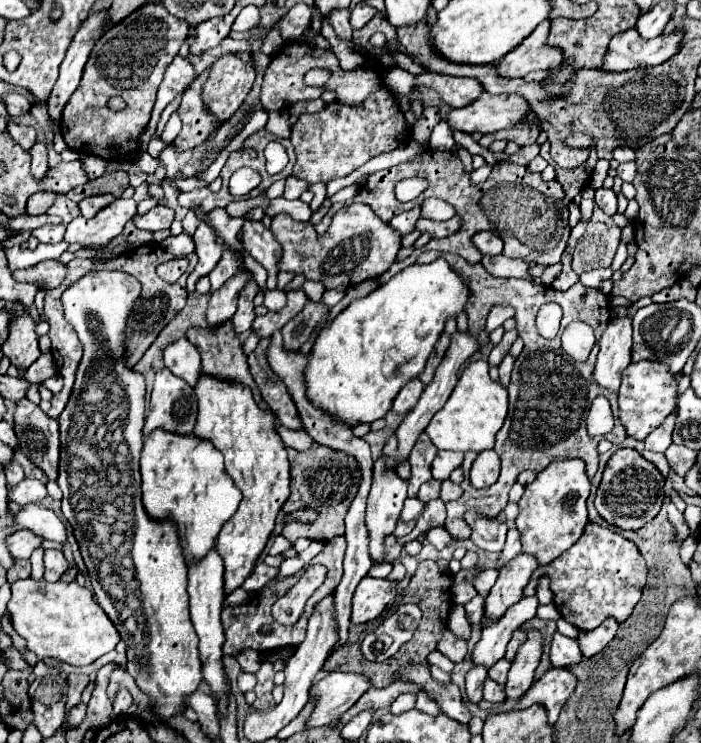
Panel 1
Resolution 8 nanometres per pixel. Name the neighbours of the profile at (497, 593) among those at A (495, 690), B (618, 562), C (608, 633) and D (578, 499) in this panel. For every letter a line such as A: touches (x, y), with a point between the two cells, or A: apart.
A: apart
B: touches (529, 579)
C: apart
D: touches (531, 556)

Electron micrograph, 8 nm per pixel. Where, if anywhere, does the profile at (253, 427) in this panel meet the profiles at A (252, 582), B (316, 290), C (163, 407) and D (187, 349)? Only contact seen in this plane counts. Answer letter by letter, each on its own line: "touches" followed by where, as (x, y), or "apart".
A: touches (247, 576)
B: apart
C: touches (197, 408)
D: touches (198, 379)

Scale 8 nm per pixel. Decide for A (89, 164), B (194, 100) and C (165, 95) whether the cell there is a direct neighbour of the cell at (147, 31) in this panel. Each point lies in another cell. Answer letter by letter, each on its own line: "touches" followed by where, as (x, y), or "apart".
A: touches (98, 157)
B: apart
C: touches (155, 102)

